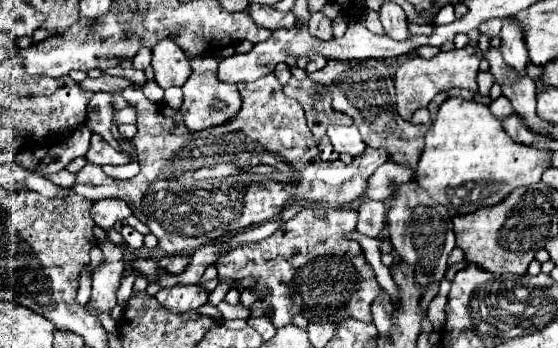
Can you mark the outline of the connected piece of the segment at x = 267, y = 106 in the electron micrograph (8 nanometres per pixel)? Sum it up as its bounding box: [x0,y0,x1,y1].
[122,73,390,207]

